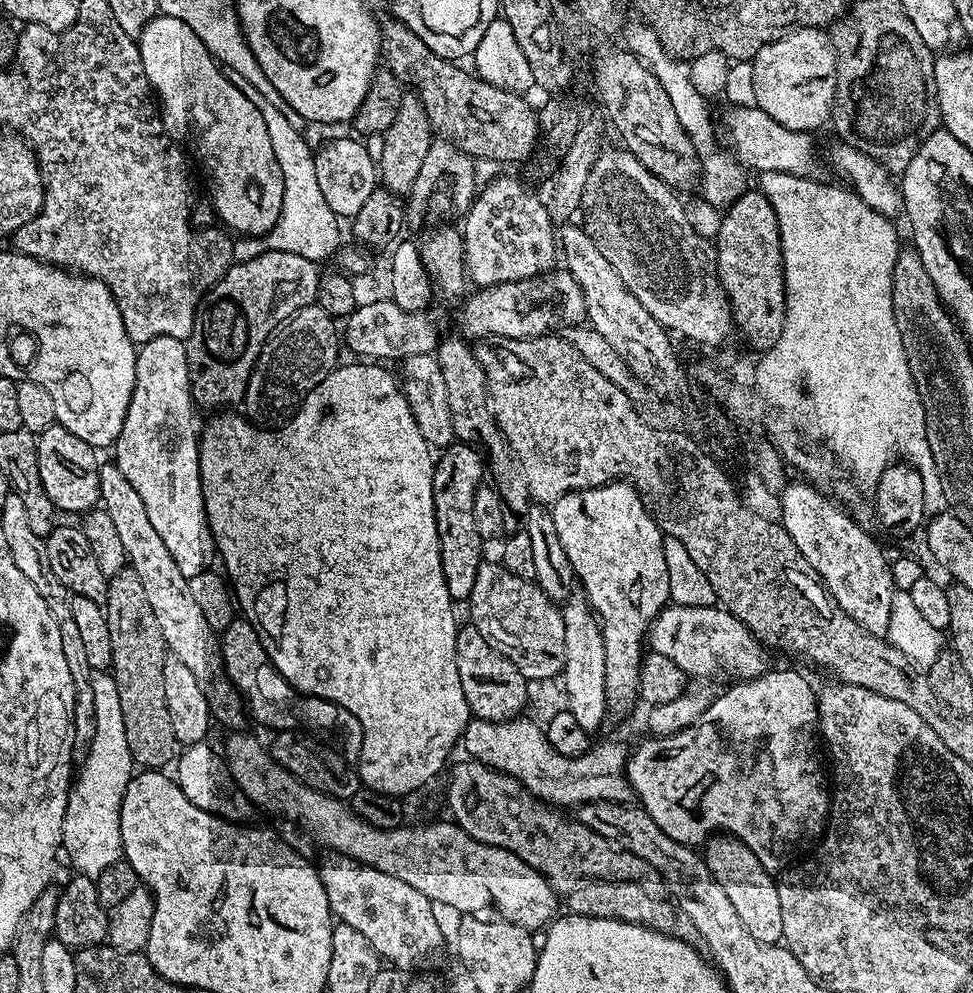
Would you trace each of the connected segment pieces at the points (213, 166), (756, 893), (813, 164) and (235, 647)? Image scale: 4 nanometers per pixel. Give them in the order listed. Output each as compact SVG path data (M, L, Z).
M157 14L140 31L138 43L148 85L162 109L165 132L173 141L187 146L190 152L192 147L191 155L196 155L201 166L212 175L210 199L219 223L233 233L238 232L236 234L241 237L263 237L279 220L284 179L282 170L278 170L278 158L274 158L274 146L270 146L270 134L266 134L266 122L262 122L258 106L246 98L237 84L230 83L225 69L209 54L208 47L194 30L190 30L190 26L186 26L186 22L167 14Z
M716 834L703 845L702 855L710 874L722 886L722 890L730 897L738 918L742 918L742 926L760 944L780 944L782 934L782 906L778 902L777 881L773 873L768 872L754 858L754 850L737 840L735 836Z
M733 108L727 109L728 113L724 116L724 128L732 135L731 147L734 149L735 157L747 166L749 169L756 168L757 173L761 172L785 172L786 174L794 174L795 176L807 176L809 178L819 177L820 172L820 156L816 153L816 144L813 133L799 132L798 130L790 130L786 126L782 126L778 122L774 122L774 118L770 118L770 114L766 114L762 109L755 108Z
M242 616L233 617L230 626L221 633L221 652L224 669L241 695L245 697L245 707L249 717L271 731L293 731L306 726L312 730L332 729L339 716L342 716L336 704L317 696L305 696L292 684L286 682L270 662L269 656L258 638L257 631Z

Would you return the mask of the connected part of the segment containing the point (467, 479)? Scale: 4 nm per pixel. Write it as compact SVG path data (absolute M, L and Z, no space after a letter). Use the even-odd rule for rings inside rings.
M459 442L452 443L439 453L432 470L434 522L438 526L442 574L453 602L467 601L468 595L474 590L474 578L478 578L478 566L482 563L482 541L478 525L474 522L474 494L485 476L485 457L477 449Z

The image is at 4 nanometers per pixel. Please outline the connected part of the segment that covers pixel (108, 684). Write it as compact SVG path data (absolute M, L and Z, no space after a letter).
M93 668L89 674L90 689L94 694L94 736L83 753L84 761L79 761L74 772L72 788L68 792L66 818L62 822L63 855L68 855L70 863L76 867L75 871L81 876L93 878L102 874L106 866L115 860L121 859L124 847L122 846L122 826L120 825L120 811L122 798L126 794L126 786L134 775L134 765L130 746L126 746L126 726L122 723L122 701L118 699L118 686L114 682L111 671L102 668Z

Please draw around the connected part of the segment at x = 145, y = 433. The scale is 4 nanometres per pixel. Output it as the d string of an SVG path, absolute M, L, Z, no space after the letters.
M170 337L151 338L139 345L134 392L126 410L126 418L122 422L122 434L118 434L114 445L114 463L118 470L122 470L122 474L126 474L130 486L138 490L146 506L146 514L150 517L158 538L162 538L166 550L170 550L170 558L174 558L178 570L191 578L209 571L211 564L208 563L214 560L217 551L202 494L198 424L196 428L196 420L192 417L192 383L188 377L188 359L184 345L185 341Z

